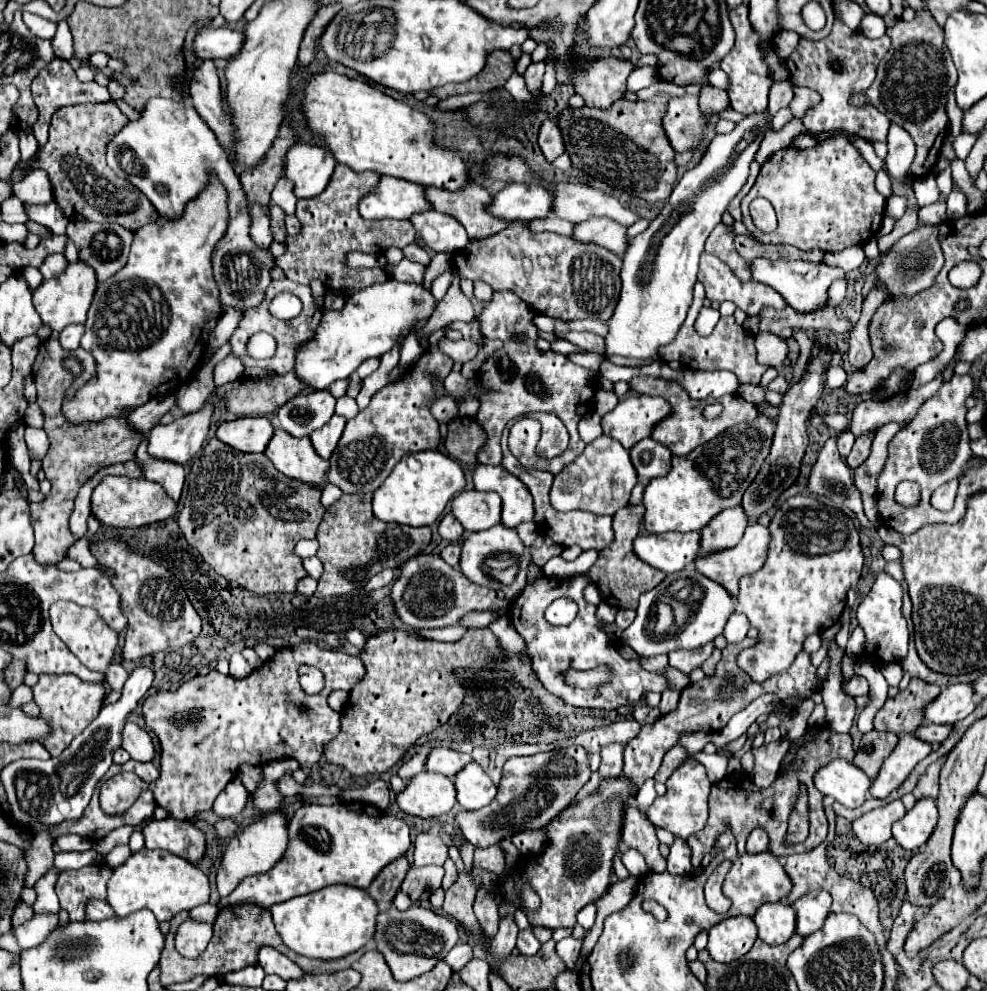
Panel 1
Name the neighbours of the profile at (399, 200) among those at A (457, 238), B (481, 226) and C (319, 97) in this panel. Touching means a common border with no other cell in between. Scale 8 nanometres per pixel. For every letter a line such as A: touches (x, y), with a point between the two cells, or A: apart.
A: touches (419, 212)
B: touches (427, 198)
C: touches (405, 179)

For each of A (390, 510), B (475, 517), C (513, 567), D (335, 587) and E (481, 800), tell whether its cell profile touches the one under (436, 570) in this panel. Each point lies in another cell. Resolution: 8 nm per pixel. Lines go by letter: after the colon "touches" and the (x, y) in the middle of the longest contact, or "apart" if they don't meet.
A: apart
B: apart
C: touches (475, 582)
D: touches (411, 558)
E: apart

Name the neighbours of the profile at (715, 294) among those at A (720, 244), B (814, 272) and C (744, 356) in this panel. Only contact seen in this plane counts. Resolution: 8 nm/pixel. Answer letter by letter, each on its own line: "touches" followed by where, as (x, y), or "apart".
A: touches (728, 266)
B: touches (774, 290)
C: touches (702, 286)

